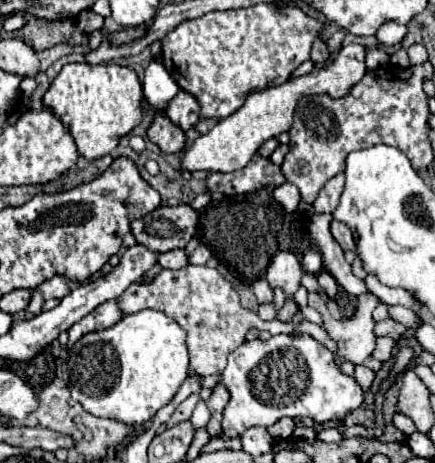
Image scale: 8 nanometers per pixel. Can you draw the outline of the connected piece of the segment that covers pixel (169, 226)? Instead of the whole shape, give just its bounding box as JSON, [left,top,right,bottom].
[131,206,199,252]

